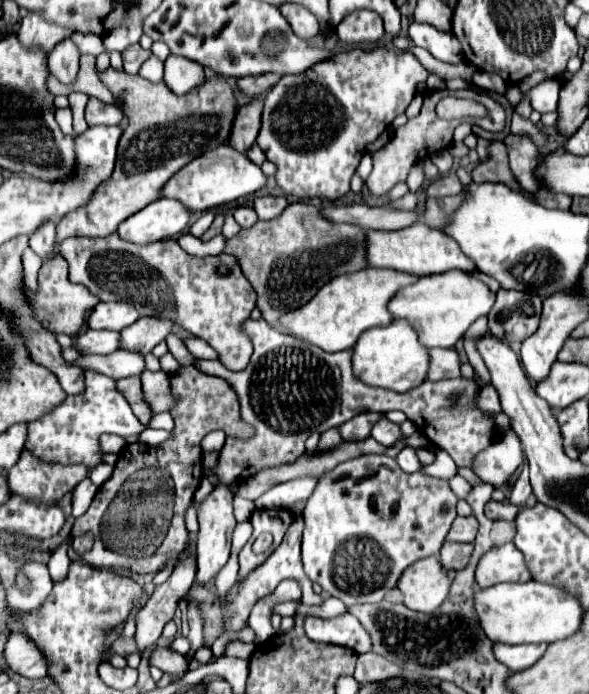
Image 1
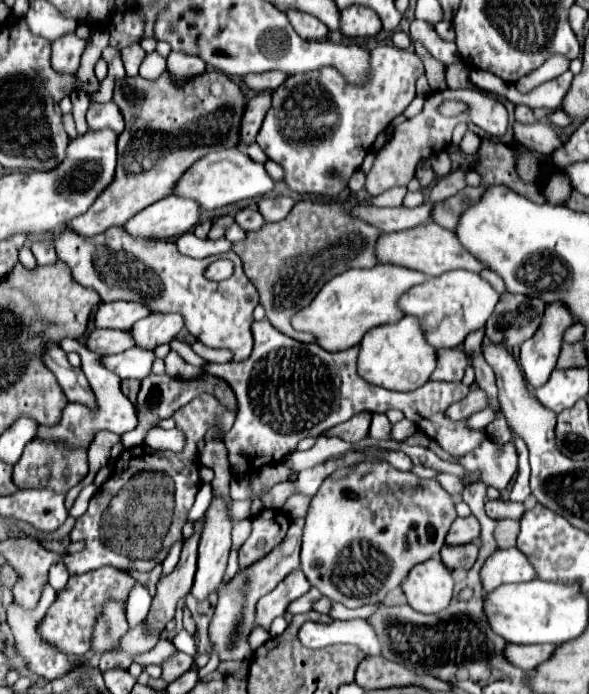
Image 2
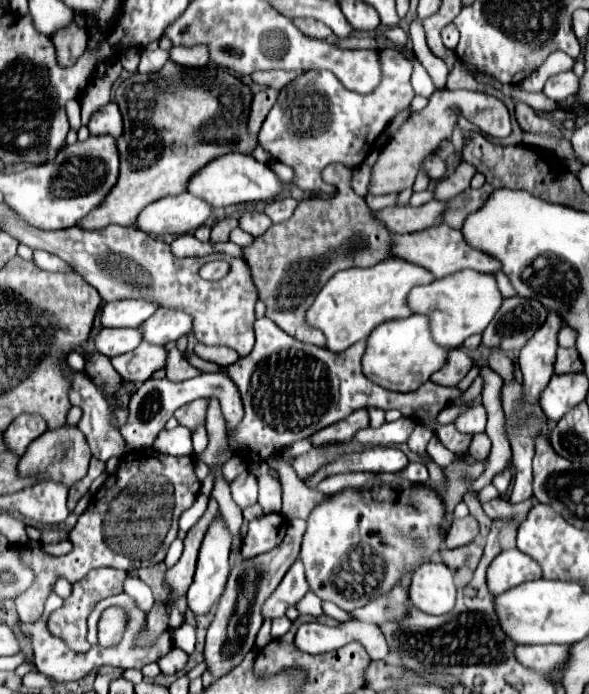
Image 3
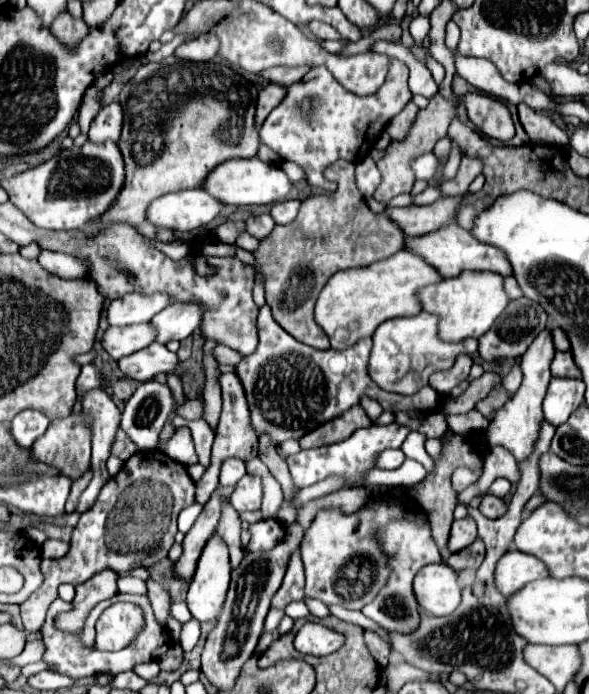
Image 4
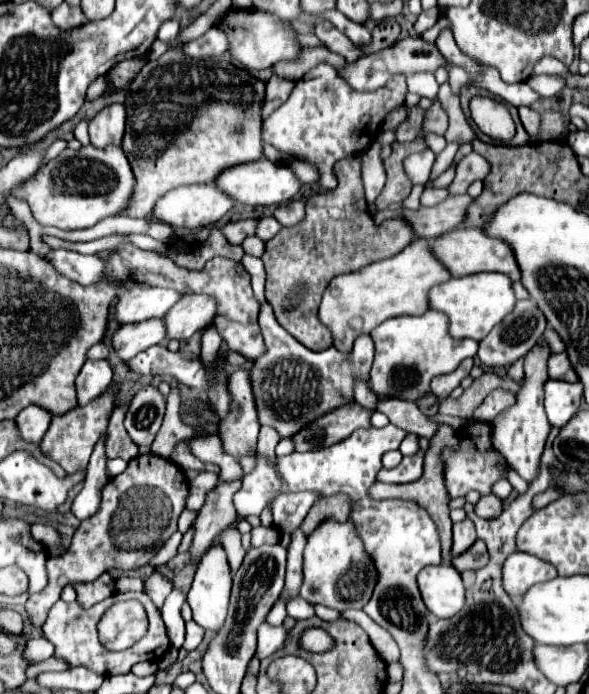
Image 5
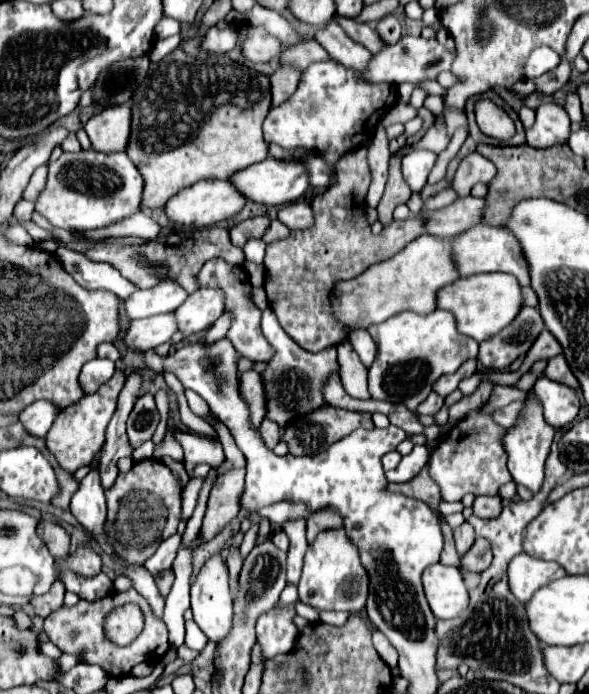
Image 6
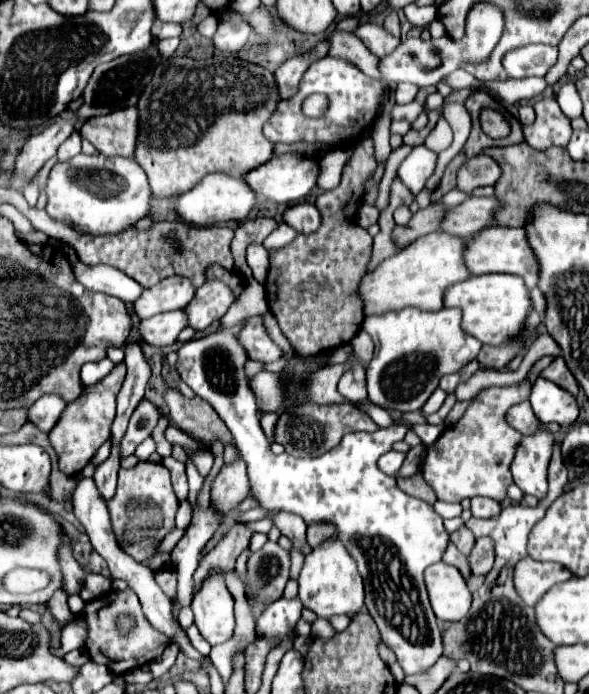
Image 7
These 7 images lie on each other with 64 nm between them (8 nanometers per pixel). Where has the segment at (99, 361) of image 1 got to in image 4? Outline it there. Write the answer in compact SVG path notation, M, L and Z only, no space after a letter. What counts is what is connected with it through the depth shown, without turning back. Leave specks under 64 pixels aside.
M156 342L150 344L150 348L142 348L140 352L134 352L132 356L126 356L124 360L118 360L120 370L140 382L152 380L152 376L156 374L168 374L174 372L176 366L180 366L180 358L178 354L170 352L164 344Z

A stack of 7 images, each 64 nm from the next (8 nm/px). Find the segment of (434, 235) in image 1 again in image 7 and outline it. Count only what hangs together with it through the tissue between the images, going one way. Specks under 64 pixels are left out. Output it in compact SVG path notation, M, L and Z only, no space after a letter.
M492 226L480 232L480 236L472 236L468 240L466 248L466 264L472 274L494 274L494 272L506 272L522 276L528 288L538 286L540 278L540 264L536 260L536 254L532 246L528 244L526 230L524 228L508 228L508 226Z

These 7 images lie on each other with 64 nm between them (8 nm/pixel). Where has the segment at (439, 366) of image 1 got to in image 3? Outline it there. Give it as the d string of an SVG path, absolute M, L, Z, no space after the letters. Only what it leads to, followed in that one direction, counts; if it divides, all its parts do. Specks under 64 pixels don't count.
M456 348L448 354L448 364L440 372L436 372L430 380L438 386L456 386L472 366L474 362L468 356L468 352L462 348Z

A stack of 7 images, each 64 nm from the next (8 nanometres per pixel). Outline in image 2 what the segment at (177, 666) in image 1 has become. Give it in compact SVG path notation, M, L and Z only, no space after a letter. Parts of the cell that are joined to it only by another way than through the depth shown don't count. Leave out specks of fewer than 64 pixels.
M162 638L150 652L146 652L146 654L136 654L132 660L136 662L136 664L140 664L142 668L144 666L148 666L148 664L162 664L166 658L170 658L172 654L176 652L176 648L174 648L174 644L170 642L170 640L166 640L166 638Z

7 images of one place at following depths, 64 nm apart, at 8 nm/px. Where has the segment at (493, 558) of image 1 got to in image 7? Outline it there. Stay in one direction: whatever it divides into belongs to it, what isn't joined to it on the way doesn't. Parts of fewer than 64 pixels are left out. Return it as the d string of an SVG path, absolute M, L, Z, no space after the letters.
M532 558L520 560L516 564L516 576L514 584L520 592L520 598L528 606L536 606L538 600L556 584L570 580L572 574L568 568L556 564L556 562L536 562Z

